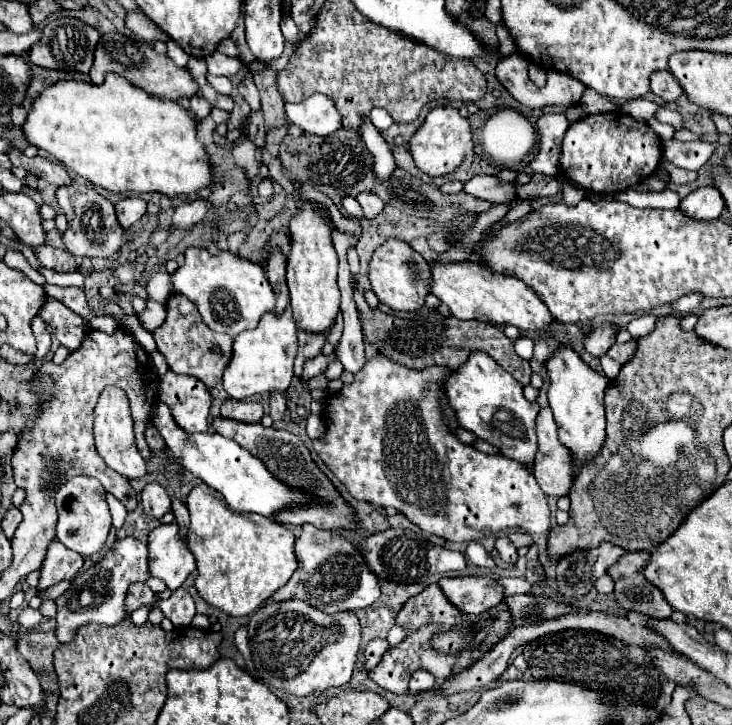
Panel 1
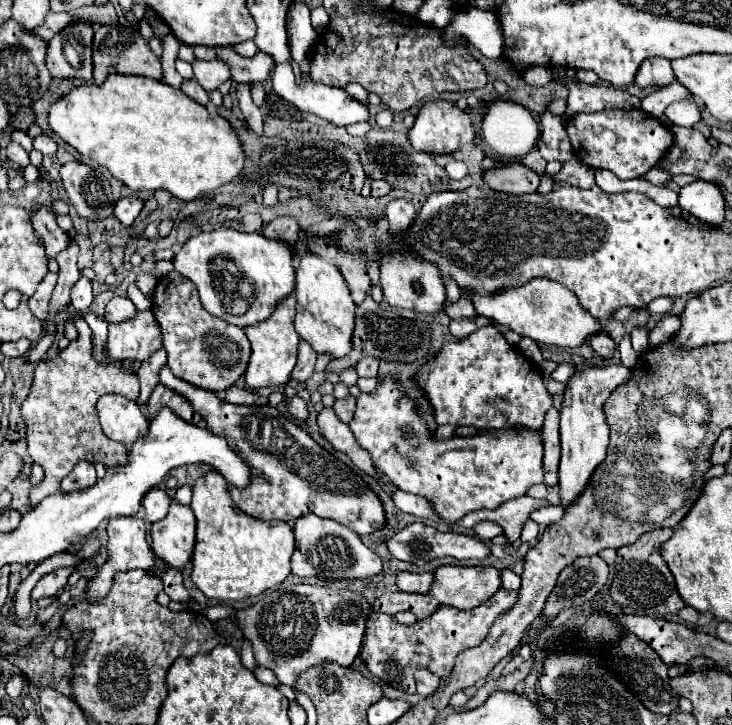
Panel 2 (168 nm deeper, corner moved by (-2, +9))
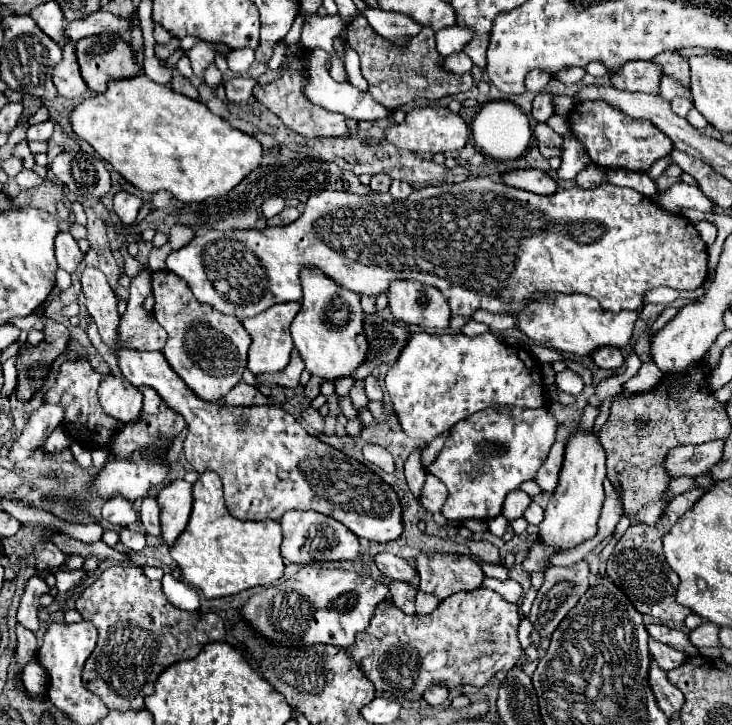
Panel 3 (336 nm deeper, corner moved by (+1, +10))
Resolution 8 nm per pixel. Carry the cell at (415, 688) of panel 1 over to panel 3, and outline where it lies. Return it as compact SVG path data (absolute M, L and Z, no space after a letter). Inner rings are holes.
M433 685L433 687L429 687L429 689L423 693L423 699L425 699L429 705L441 705L441 703L447 701L447 695L449 695L449 691L447 691L445 687Z

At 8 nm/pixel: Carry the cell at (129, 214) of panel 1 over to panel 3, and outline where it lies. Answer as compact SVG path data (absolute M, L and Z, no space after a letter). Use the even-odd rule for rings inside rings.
M117 193L113 199L113 211L117 213L117 217L121 219L123 225L133 225L139 213L139 207L143 205L143 201L131 193Z

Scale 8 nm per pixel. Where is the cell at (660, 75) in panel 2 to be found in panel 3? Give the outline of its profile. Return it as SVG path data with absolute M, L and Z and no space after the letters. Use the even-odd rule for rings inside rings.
M629 61L625 69L611 77L613 87L625 91L641 91L641 93L657 93L663 69L653 61Z

